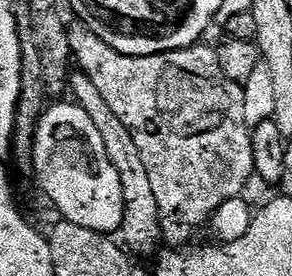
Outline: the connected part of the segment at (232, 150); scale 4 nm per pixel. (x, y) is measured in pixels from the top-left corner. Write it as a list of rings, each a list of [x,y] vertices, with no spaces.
[[[75,21],[69,31],[70,53],[76,59],[77,69],[96,84],[100,96],[108,100],[108,108],[116,112],[132,140],[136,140],[136,148],[140,148],[140,160],[144,160],[144,168],[148,168],[156,208],[160,208],[162,238],[170,241],[167,243],[171,247],[185,247],[193,239],[190,237],[206,221],[207,225],[224,203],[239,197],[250,178],[255,177],[254,145],[250,139],[252,127],[246,123],[243,87],[224,76],[218,51],[213,45],[199,44],[152,56],[128,56],[104,44],[104,40],[83,22]]]

